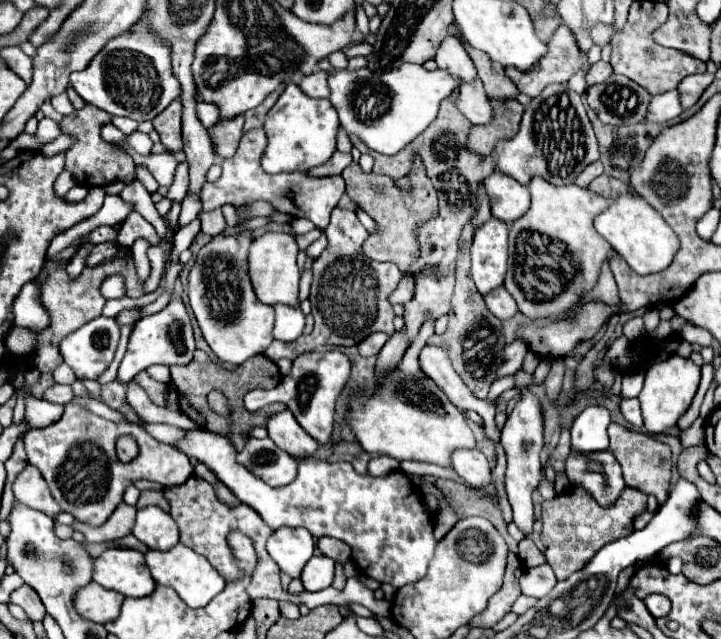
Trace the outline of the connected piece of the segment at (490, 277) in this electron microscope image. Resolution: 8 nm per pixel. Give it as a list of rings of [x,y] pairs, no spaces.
[[[495,217],[485,221],[471,243],[471,275],[481,295],[503,285],[508,267],[509,225]]]

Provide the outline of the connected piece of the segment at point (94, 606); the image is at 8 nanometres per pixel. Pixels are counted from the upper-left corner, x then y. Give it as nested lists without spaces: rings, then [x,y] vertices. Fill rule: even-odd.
[[[91,581],[89,585],[75,591],[73,607],[87,621],[107,623],[111,619],[115,621],[115,617],[119,615],[123,599],[125,597],[121,593],[105,589],[101,585],[97,585],[95,581]]]

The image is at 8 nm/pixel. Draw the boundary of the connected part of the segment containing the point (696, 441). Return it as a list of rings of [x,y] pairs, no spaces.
[[[699,417],[689,429],[683,429],[679,433],[679,441],[683,447],[695,447],[695,445],[703,445],[703,419]]]

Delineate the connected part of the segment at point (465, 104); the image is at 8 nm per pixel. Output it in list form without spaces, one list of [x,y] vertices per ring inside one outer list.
[[[479,79],[459,87],[459,95],[455,99],[455,105],[473,125],[483,125],[483,123],[491,121],[491,117],[493,117],[489,99],[487,99],[483,83]]]

